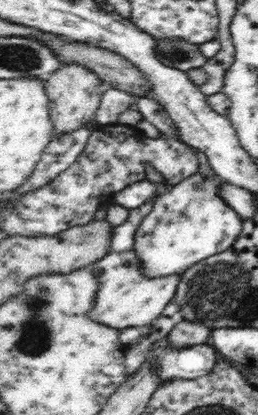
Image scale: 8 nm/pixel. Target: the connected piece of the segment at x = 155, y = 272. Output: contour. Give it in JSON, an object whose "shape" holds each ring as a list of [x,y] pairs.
{"shape":[[[195,172],[189,178],[181,180],[164,192],[153,202],[151,212],[144,216],[135,231],[134,250],[140,260],[140,271],[148,278],[161,278],[169,274],[181,274],[192,264],[208,256],[223,252],[235,242],[242,229],[242,219],[220,196],[218,184],[221,179],[205,178]]]}

